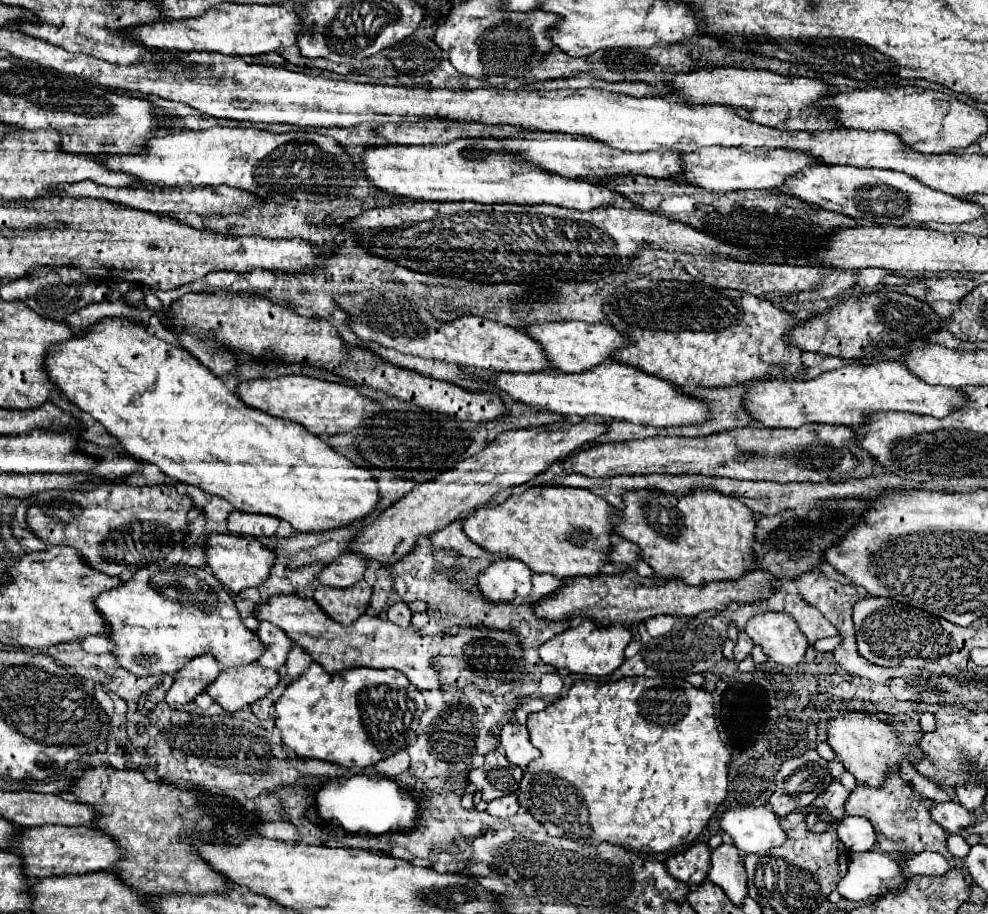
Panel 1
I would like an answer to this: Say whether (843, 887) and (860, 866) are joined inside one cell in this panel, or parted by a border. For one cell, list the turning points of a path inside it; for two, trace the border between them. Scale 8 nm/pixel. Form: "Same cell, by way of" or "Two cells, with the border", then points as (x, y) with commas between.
Same cell, by way of (854, 878)

